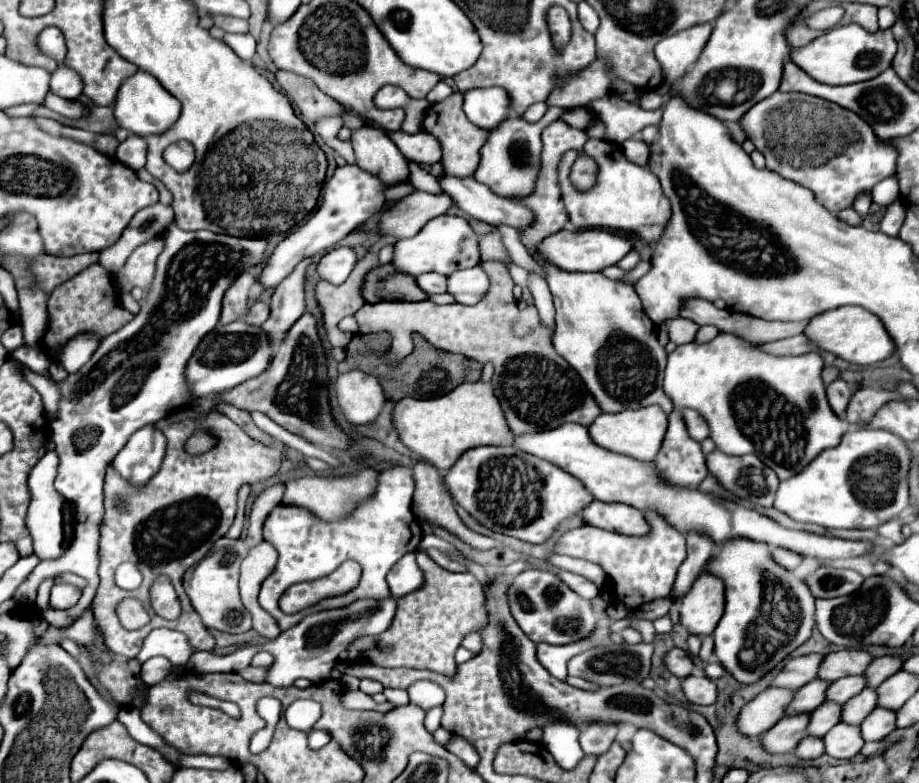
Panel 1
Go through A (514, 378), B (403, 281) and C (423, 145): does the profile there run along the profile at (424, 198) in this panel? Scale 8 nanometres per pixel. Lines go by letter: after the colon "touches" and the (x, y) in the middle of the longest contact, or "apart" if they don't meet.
A: touches (391, 235)
B: apart
C: apart

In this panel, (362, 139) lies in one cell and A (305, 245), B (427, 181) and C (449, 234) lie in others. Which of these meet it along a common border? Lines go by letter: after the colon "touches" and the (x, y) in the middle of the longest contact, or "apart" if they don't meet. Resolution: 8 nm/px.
A: touches (373, 173)
B: touches (409, 171)
C: apart

